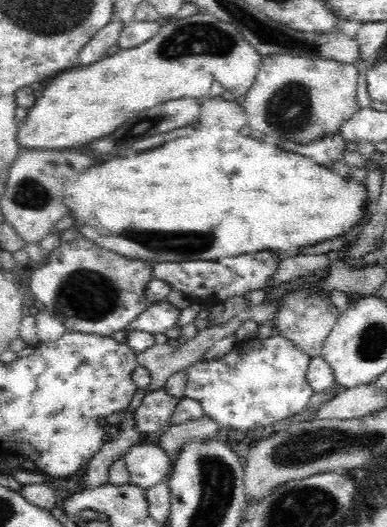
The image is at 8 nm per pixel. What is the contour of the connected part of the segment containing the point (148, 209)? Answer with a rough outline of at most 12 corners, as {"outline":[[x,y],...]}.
{"outline":[[201,128],[65,181],[79,238],[194,262],[315,245],[367,187]]}

